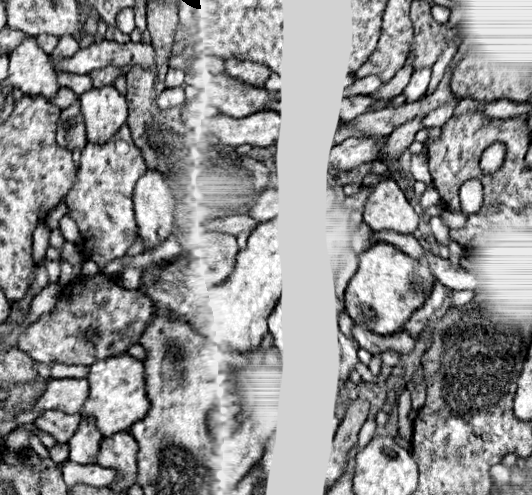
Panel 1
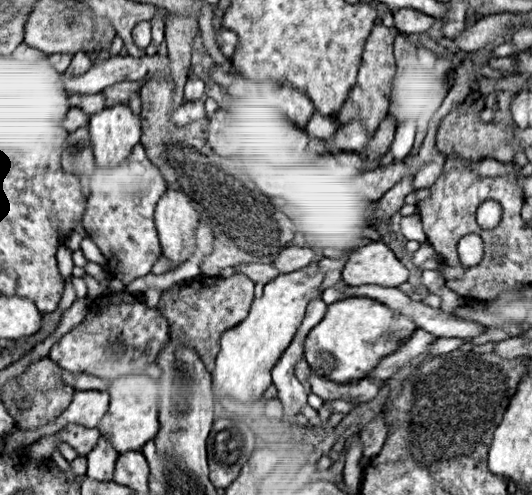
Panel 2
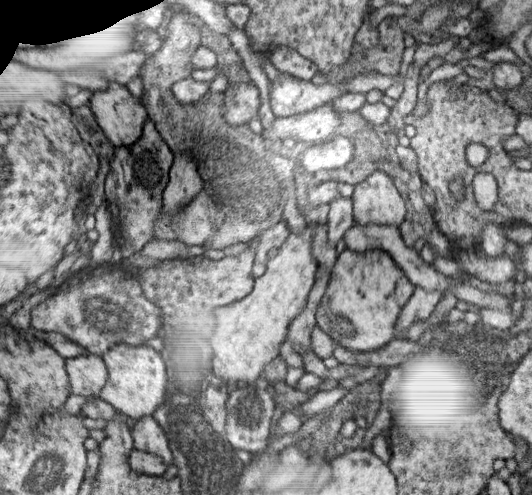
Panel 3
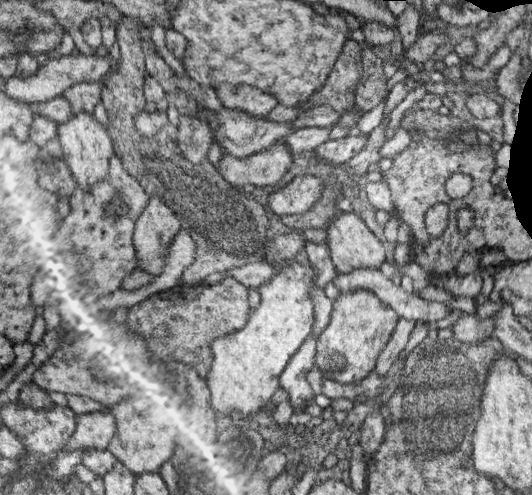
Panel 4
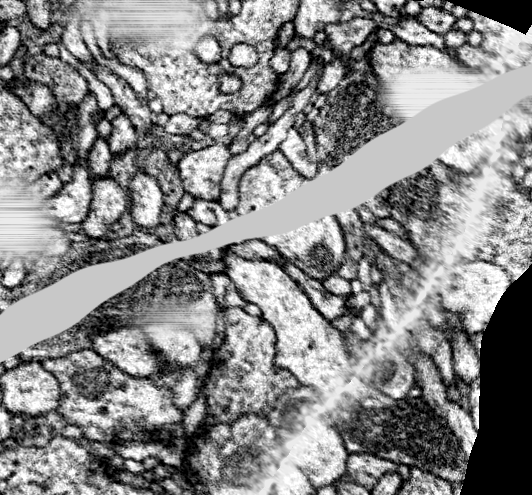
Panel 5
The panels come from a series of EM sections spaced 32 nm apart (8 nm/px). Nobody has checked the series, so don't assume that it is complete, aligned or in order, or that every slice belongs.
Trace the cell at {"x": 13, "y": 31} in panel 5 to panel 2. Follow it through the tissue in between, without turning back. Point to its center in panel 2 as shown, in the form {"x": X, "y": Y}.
{"x": 408, "y": 21}

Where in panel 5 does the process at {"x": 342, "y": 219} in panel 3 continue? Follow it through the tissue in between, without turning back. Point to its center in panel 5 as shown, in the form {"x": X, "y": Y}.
{"x": 212, "y": 213}

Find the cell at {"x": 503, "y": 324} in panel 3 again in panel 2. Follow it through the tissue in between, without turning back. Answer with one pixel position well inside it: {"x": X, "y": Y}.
{"x": 517, "y": 347}

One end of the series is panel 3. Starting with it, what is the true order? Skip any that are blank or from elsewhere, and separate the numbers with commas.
3, 5, 4, 2, 1

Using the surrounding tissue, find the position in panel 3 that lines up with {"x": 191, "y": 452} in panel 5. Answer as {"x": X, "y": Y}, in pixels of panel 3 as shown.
{"x": 107, "y": 267}

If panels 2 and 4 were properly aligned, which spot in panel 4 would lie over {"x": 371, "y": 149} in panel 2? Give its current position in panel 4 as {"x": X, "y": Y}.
{"x": 335, "y": 126}

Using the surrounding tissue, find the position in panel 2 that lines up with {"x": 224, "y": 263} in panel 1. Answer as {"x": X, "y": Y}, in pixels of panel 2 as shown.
{"x": 240, "y": 307}

